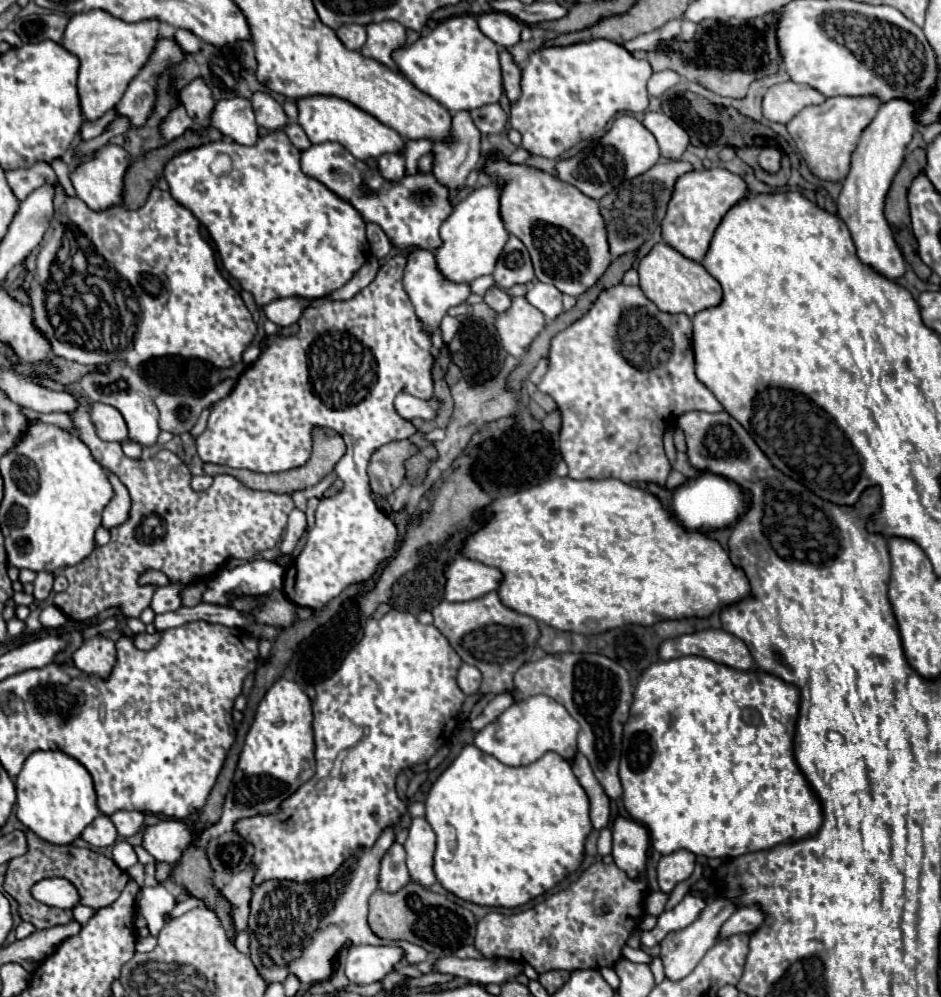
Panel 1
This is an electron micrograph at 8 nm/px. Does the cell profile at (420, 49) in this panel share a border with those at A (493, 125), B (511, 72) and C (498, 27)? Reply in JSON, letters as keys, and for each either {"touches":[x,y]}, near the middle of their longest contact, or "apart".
{"A":{"touches":[484,105]},"B":{"touches":[501,70]},"C":{"touches":[486,35]}}

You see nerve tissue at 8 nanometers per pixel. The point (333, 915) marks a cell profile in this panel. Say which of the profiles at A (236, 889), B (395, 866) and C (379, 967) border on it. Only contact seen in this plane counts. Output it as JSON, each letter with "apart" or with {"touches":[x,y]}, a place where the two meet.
{"A":{"touches":[250,909]},"B":{"touches":[380,862]},"C":{"touches":[379,945]}}

